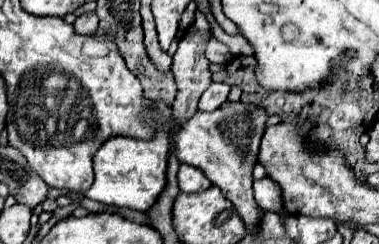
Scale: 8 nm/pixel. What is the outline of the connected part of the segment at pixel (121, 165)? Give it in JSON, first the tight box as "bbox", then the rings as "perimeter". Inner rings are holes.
{"bbox":[84,112,170,212],"perimeter":[[[144,112],[141,117],[147,122],[156,123],[154,136],[150,140],[124,138],[124,136],[108,138],[92,158],[96,178],[92,188],[84,194],[86,198],[138,212],[146,212],[158,200],[158,194],[166,186],[166,164],[170,150],[168,130],[159,114]]]}

